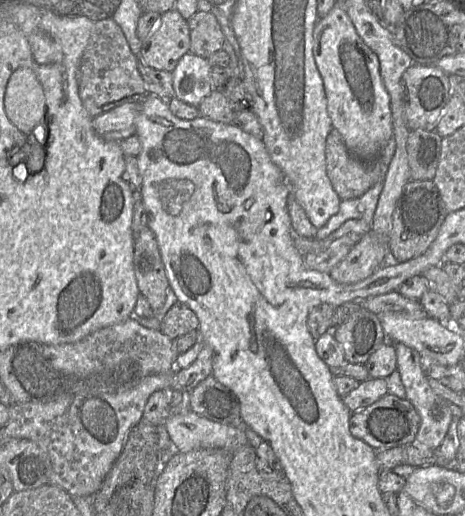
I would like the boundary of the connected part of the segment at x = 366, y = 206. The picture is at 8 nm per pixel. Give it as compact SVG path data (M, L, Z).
M381 181L357 198L341 200L339 211L317 230L315 237L320 240L325 239L351 219L363 219L372 223L383 188L384 181Z

